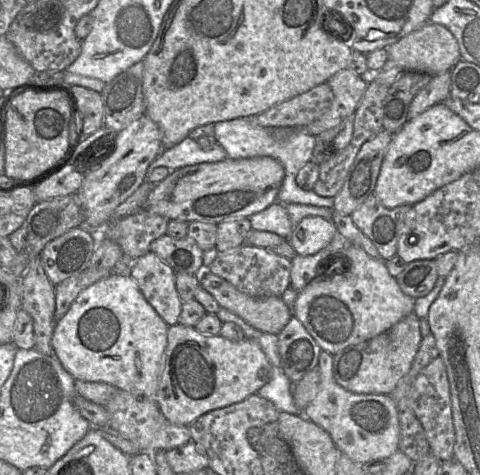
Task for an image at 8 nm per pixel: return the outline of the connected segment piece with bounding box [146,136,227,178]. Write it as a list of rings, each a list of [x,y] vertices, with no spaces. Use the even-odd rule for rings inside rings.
[[[188,136],[172,148],[164,150],[149,165],[146,178],[158,167],[166,167],[174,171],[195,164],[219,162],[226,158],[227,153],[220,144],[216,143],[211,149],[205,150]]]

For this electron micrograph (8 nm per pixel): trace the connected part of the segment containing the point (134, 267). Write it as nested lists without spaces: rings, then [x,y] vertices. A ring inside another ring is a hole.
[[[148,252],[131,263],[128,273],[166,324],[178,324],[183,302],[176,289],[174,270],[156,254]]]

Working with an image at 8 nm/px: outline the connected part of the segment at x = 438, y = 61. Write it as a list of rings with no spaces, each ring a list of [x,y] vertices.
[[[430,21],[385,48],[388,60],[394,61],[403,71],[415,71],[431,76],[451,71],[461,60],[459,45],[453,34],[443,25]]]

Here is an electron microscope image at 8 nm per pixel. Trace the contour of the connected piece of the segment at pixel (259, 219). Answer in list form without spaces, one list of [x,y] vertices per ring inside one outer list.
[[[274,202],[263,211],[253,214],[249,220],[253,230],[272,232],[285,239],[289,238],[294,228],[285,205],[280,202]]]

